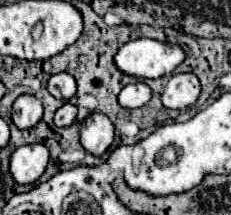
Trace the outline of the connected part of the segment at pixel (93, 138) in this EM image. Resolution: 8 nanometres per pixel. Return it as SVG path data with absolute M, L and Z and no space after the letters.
M92 113L90 117L86 117L80 127L80 143L88 153L102 157L114 143L112 121L102 113Z

